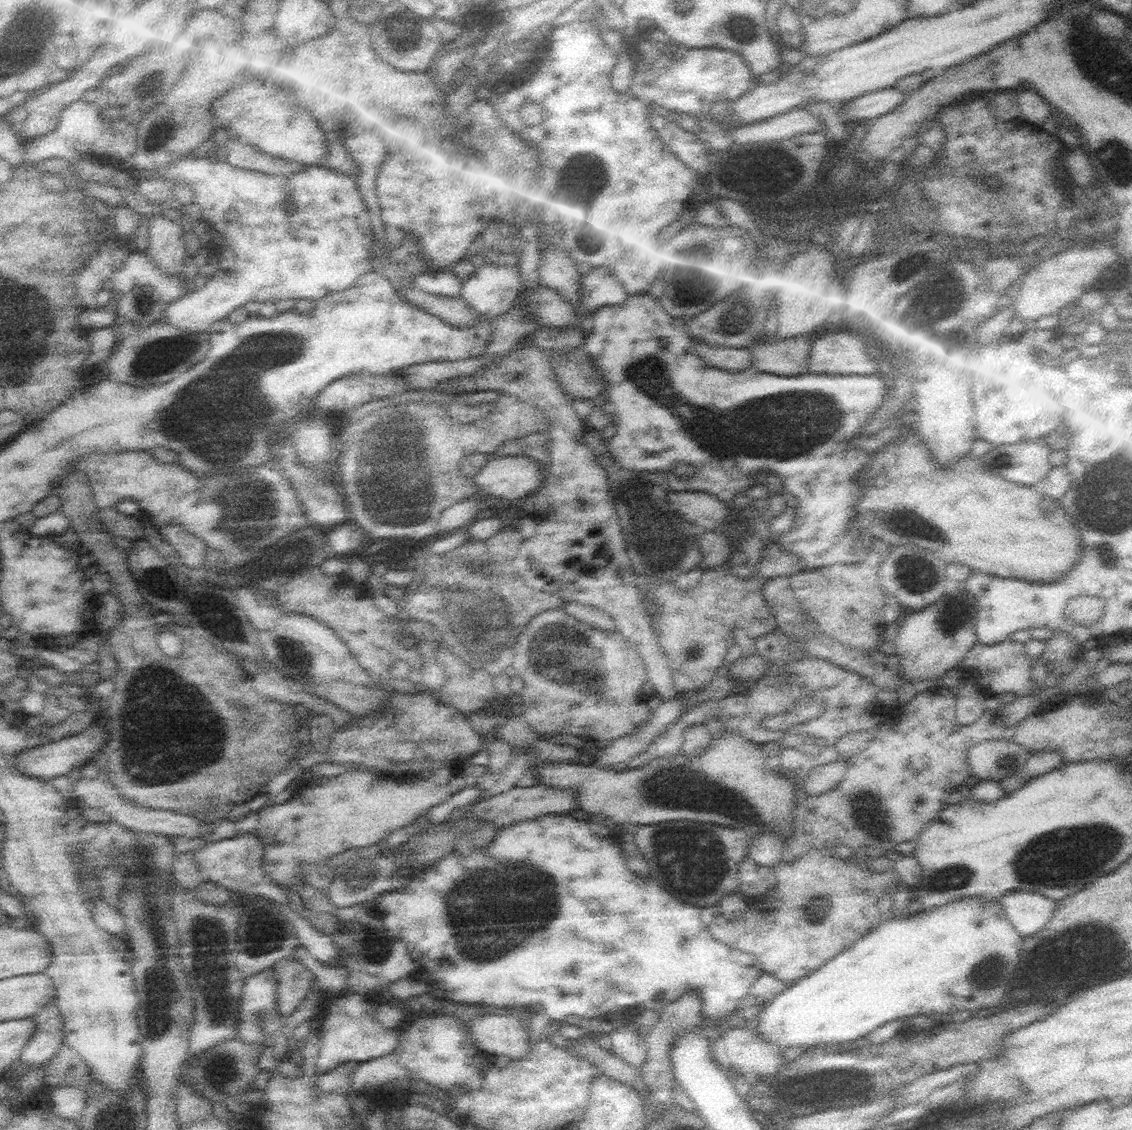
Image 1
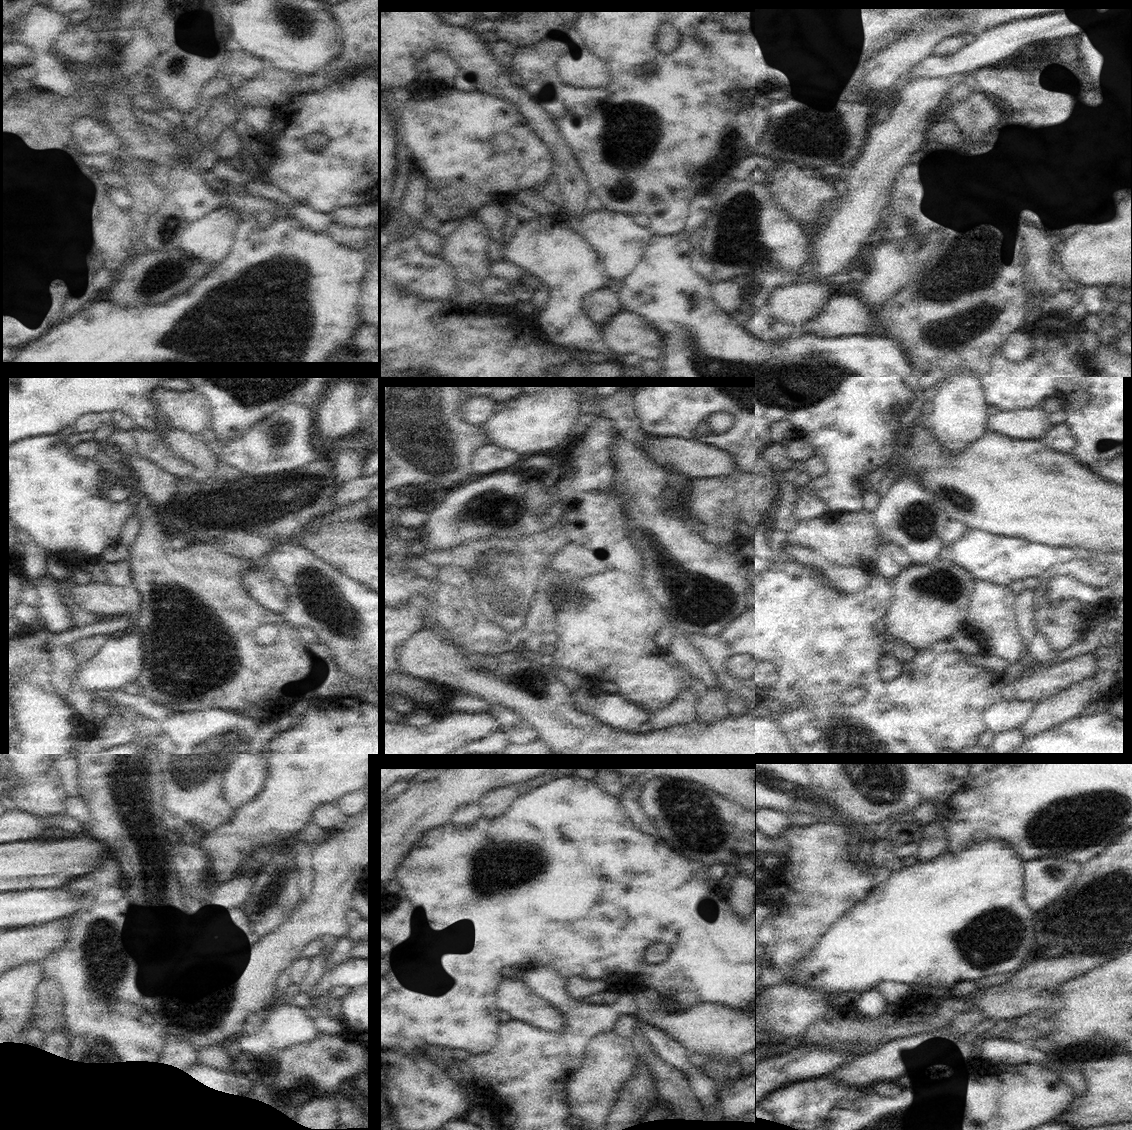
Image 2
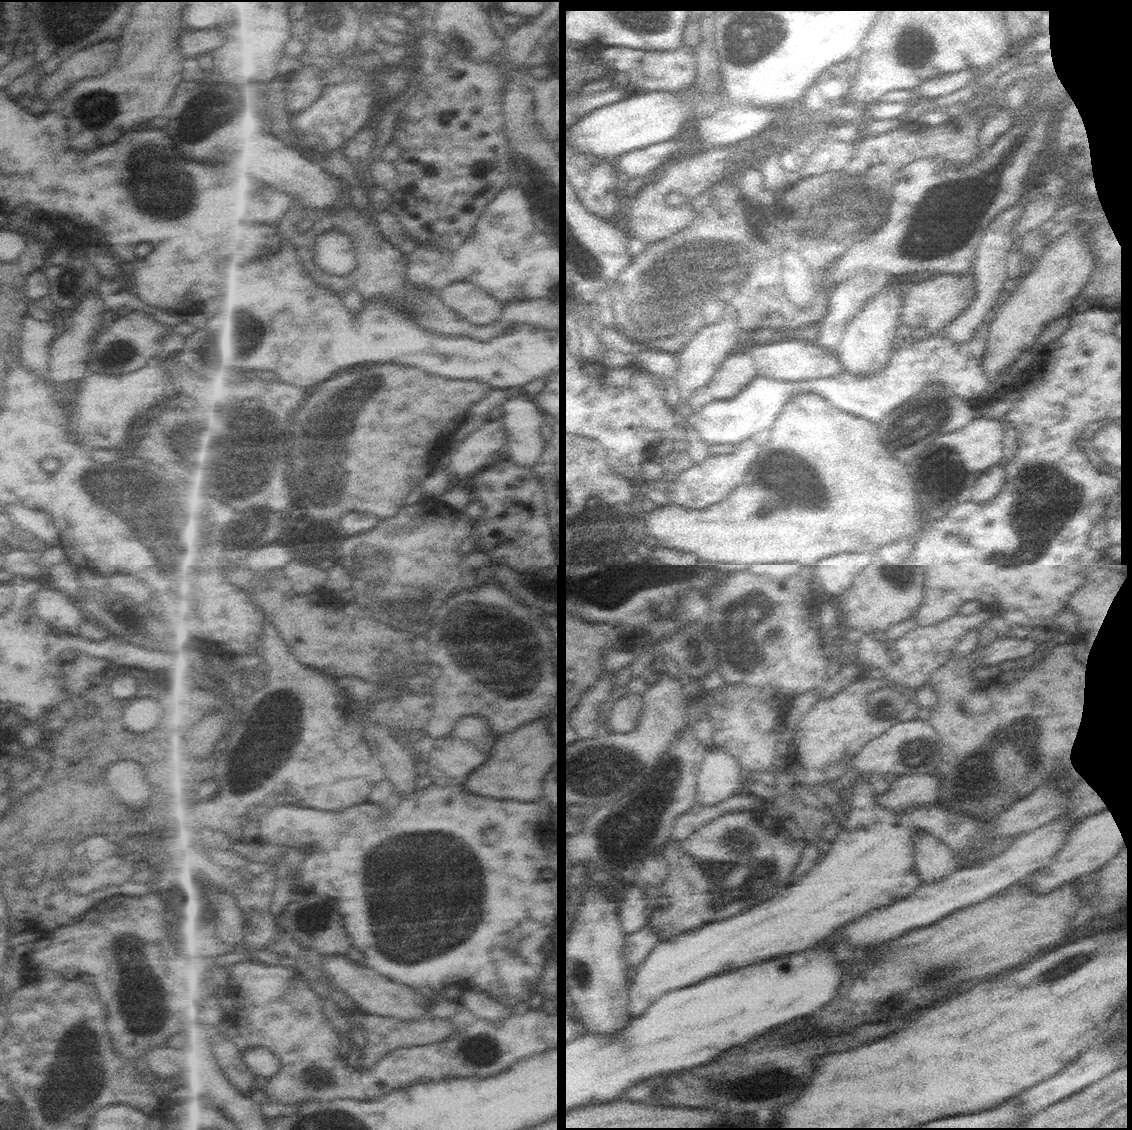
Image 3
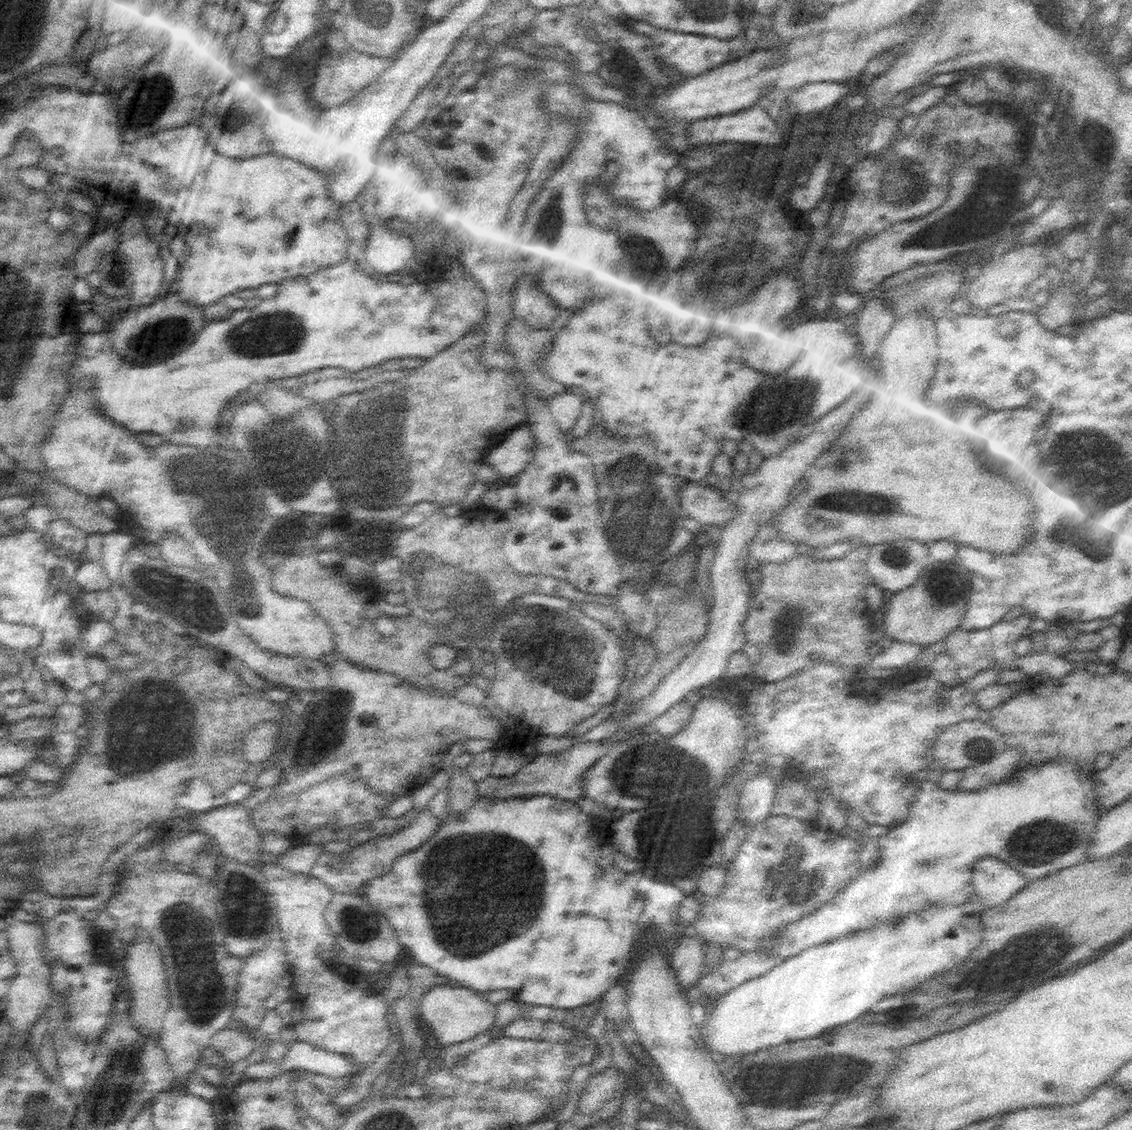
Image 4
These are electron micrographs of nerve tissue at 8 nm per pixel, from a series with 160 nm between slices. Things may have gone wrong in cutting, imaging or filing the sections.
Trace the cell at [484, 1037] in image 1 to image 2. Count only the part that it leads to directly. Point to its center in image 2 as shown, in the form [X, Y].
[514, 996]

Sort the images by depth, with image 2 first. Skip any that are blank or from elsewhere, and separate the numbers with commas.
2, 1, 4, 3

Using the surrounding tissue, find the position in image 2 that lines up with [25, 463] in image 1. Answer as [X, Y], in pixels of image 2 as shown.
[54, 382]

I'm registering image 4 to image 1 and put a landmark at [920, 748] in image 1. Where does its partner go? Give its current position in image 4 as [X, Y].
[901, 732]

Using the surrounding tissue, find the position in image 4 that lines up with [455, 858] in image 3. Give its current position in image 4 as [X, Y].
[511, 855]

